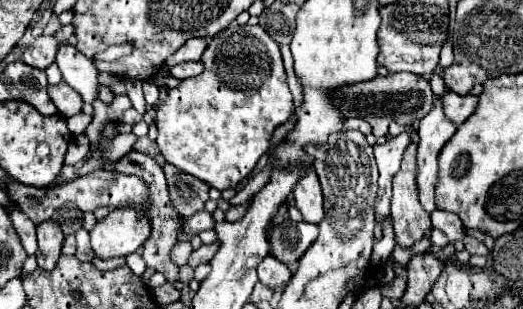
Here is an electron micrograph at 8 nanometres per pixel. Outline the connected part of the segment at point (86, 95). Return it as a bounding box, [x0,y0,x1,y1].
[56,43,98,103]

